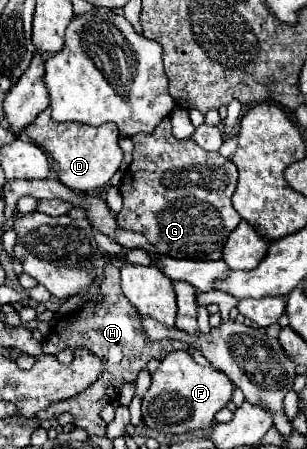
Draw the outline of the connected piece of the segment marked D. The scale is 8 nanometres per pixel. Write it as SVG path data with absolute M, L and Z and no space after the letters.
M47 108L41 112L33 124L25 128L25 134L39 144L43 150L47 150L53 158L53 170L57 172L59 182L73 190L81 192L93 192L97 188L103 188L109 184L113 174L119 170L123 152L119 148L119 130L115 124L107 122L101 126L89 126L81 122L53 122L51 120L51 110Z

